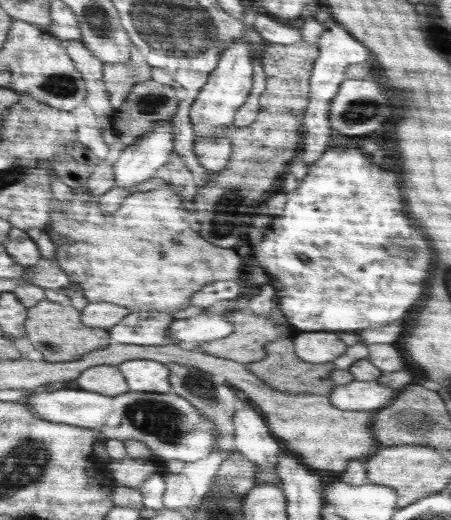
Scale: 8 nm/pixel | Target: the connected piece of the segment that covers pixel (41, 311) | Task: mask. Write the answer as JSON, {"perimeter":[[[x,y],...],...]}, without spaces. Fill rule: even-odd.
{"perimeter":[[[42,300],[28,309],[24,322],[26,337],[47,362],[71,362],[90,352],[109,346],[112,341],[108,329],[85,326],[80,311],[69,305]]]}

